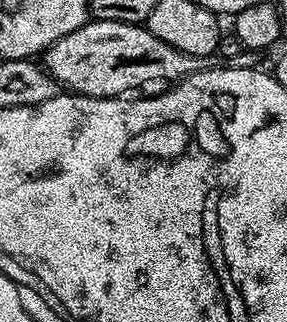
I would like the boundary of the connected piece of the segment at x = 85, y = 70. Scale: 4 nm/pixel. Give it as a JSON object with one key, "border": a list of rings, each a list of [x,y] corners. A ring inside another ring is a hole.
{"border":[[[91,19],[84,27],[72,31],[72,35],[64,35],[64,39],[46,49],[44,68],[58,80],[59,86],[69,92],[80,93],[83,97],[122,97],[153,81],[177,83],[183,77],[213,69],[216,65],[214,60],[213,56],[197,57],[176,51],[176,47],[168,47],[168,43],[164,43],[164,39],[156,39],[145,24]]]}

